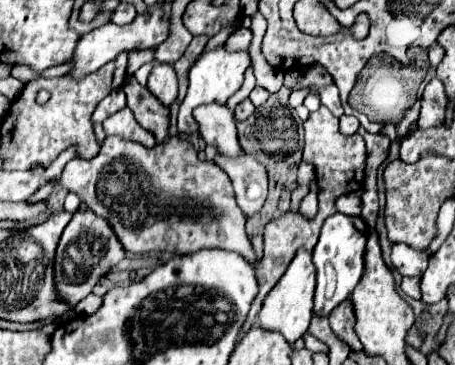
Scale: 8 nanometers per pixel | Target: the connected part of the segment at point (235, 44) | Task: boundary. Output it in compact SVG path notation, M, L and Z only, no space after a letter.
M237 27L231 37L225 43L227 51L247 51L249 53L249 45L251 45L251 29L247 27Z

